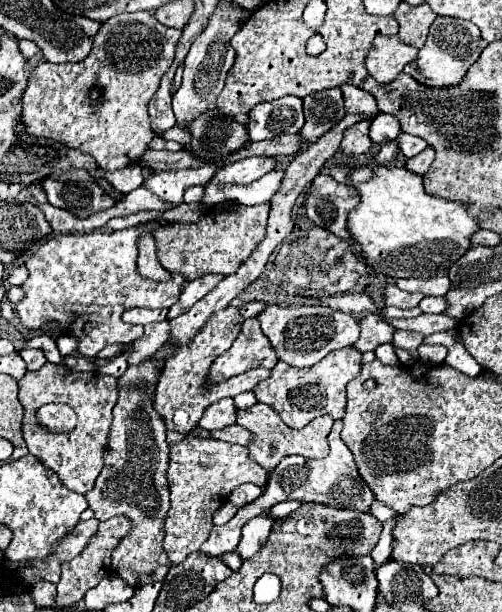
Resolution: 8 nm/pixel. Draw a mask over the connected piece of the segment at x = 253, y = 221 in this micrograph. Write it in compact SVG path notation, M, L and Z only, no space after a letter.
M270 204L240 206L238 212L220 212L218 208L210 208L196 224L168 224L154 232L158 260L168 272L180 274L186 280L202 278L204 274L234 274L250 258L250 252L254 252L260 240L264 240L268 212Z

